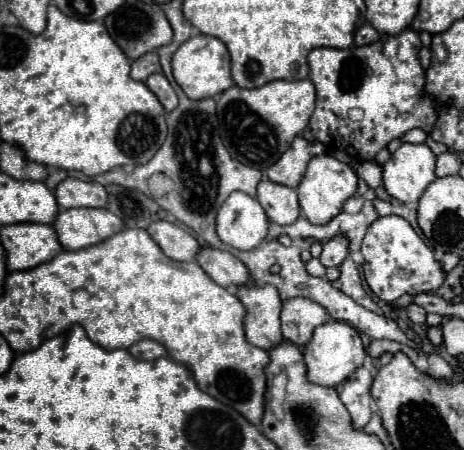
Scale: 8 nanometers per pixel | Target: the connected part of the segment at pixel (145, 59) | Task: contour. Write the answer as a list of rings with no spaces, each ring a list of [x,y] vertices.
[[[147,52],[145,56],[137,58],[131,62],[131,78],[145,82],[147,76],[151,76],[153,72],[161,72],[161,64],[159,64],[159,56],[157,52]]]

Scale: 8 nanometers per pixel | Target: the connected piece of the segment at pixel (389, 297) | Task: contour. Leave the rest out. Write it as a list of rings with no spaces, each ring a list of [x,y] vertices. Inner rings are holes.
[[[383,216],[375,220],[363,238],[361,252],[365,258],[365,280],[383,302],[395,302],[403,294],[415,296],[419,292],[437,290],[445,278],[433,252],[401,216]]]

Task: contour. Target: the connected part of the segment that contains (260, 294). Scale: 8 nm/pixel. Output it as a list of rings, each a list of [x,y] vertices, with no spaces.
[[[237,286],[235,294],[245,306],[245,338],[253,346],[269,350],[283,342],[279,312],[281,298],[275,286]]]

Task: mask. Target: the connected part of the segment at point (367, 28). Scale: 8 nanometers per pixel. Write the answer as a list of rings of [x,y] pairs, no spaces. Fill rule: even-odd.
[[[363,24],[357,32],[355,32],[355,46],[365,46],[365,44],[373,44],[379,40],[379,32],[371,26],[371,24]]]

